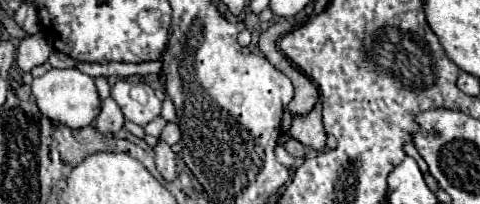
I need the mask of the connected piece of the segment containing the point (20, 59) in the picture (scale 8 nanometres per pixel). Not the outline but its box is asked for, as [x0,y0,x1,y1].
[17,33,53,71]

